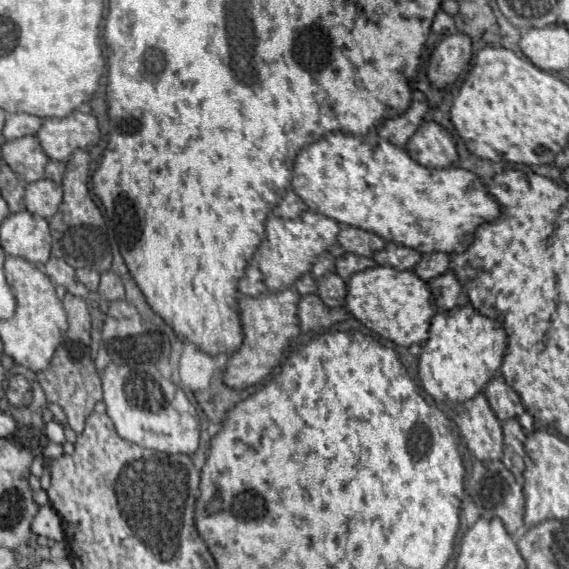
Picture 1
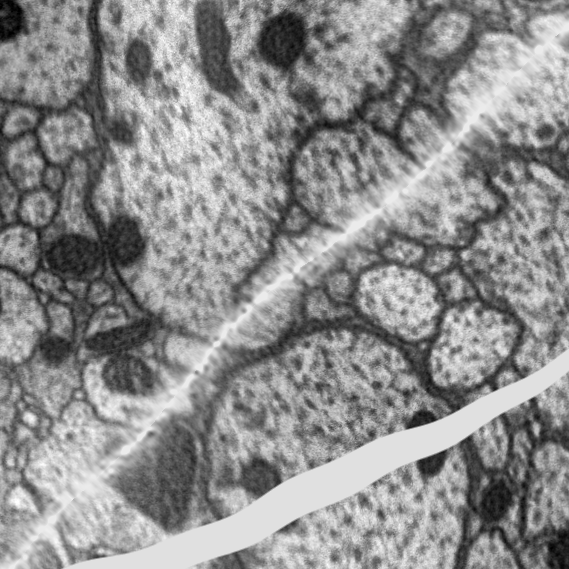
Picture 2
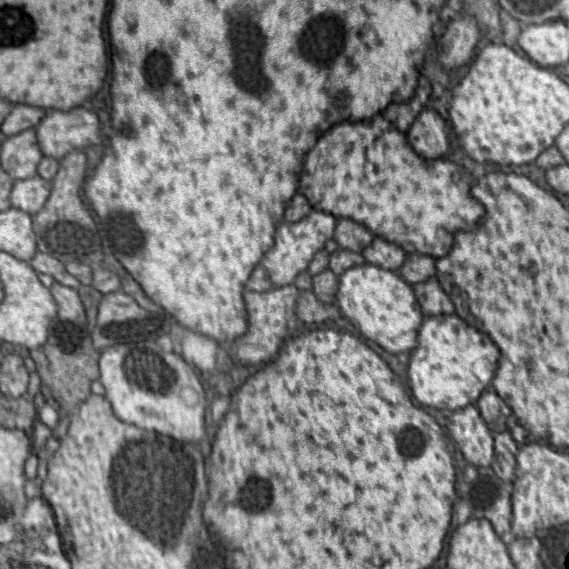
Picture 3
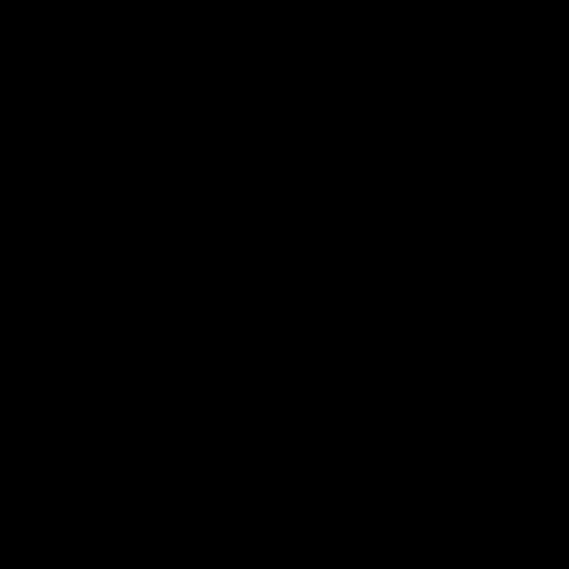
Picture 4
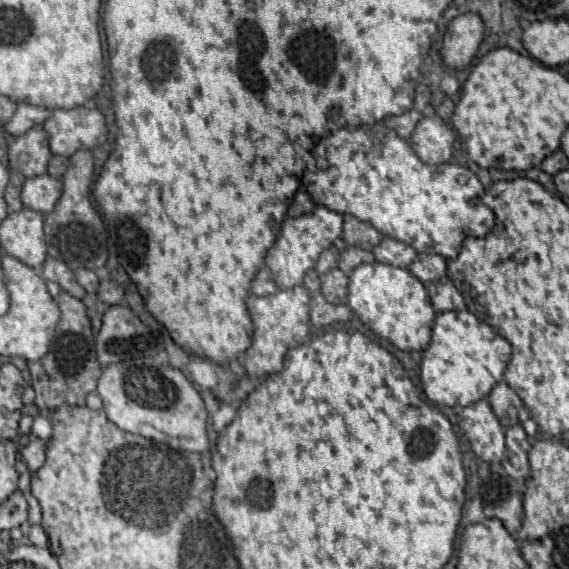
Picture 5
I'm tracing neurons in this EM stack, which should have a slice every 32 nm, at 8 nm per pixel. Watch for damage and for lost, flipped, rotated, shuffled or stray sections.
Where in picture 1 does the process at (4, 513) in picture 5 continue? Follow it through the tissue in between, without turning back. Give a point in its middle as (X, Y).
(48, 524)

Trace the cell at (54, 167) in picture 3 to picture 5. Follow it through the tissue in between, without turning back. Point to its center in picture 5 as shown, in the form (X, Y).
(56, 167)

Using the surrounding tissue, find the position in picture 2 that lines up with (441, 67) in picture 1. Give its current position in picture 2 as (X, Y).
(431, 44)

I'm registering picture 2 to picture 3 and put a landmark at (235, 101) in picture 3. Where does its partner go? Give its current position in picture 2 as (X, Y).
(210, 99)

